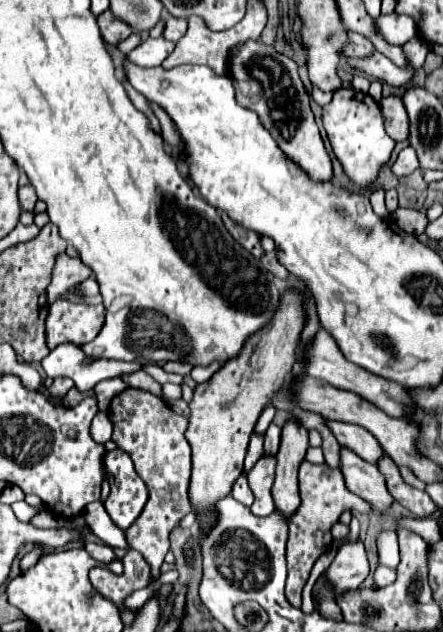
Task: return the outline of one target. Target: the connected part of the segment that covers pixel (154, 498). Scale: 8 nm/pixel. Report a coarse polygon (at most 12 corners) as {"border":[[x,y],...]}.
{"border":[[151,392],[113,398],[111,440],[149,502],[125,530],[151,582],[189,514],[187,418]]}

